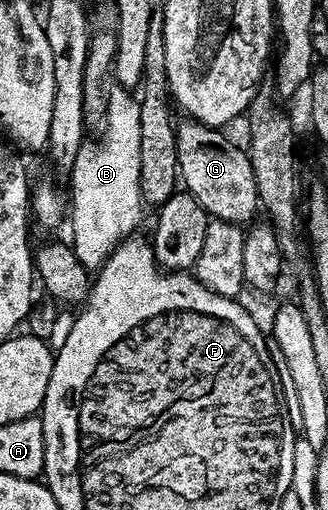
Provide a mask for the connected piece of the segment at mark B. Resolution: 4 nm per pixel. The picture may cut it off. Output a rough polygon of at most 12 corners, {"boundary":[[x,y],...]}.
{"boundary":[[119,85],[70,169],[70,238],[101,268],[140,221],[140,104]]}

